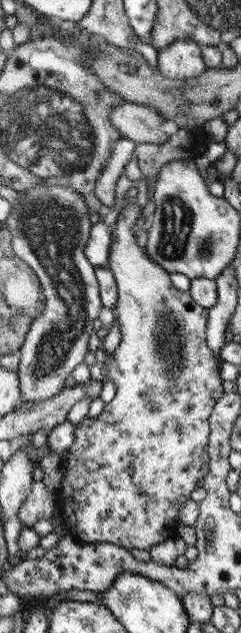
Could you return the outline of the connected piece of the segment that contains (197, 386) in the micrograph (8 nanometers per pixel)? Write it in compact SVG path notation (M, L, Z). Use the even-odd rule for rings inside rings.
M125 196L124 209L119 215L118 222L112 229L113 241L110 249L108 268L113 272L117 282L118 301L113 308L113 313L118 328L120 328L121 340L120 345L112 354L112 363L105 370L105 378L112 381L117 388L117 393L102 411L100 416L94 420L86 418L84 422L76 424L74 429L74 441L70 444L66 453L66 469L62 486L59 494L62 494L64 500L64 511L61 511L62 524L69 534L74 534L78 539L86 543L103 542L117 544L126 550L138 548L138 550L149 551L153 546L164 542L170 537L176 536L179 519L178 512L184 506L184 502L191 498L192 492L203 486L205 476L208 474L208 418L211 410L215 407L218 399L225 393L222 392L222 378L220 378L220 362L216 360L216 355L207 344L207 321L209 310L203 308L195 298L192 298L190 292L183 292L171 283L171 277L159 264L156 264L150 256L147 255L145 248L140 248L137 238L132 234L132 227L136 226L136 220L142 211L142 206L136 200L128 200Z

